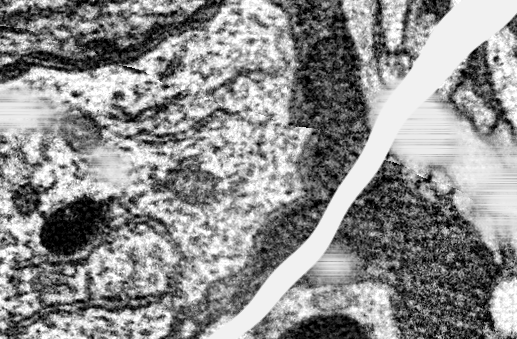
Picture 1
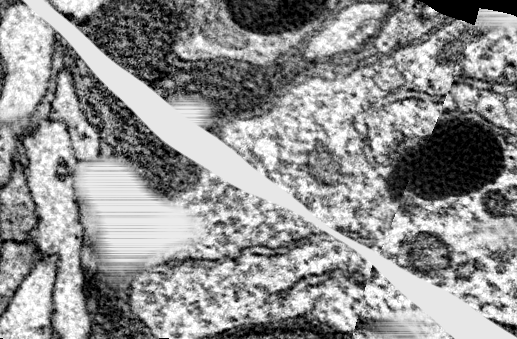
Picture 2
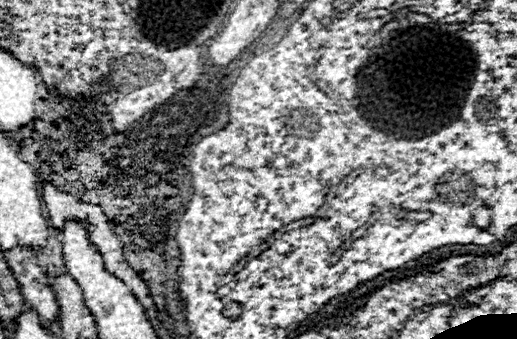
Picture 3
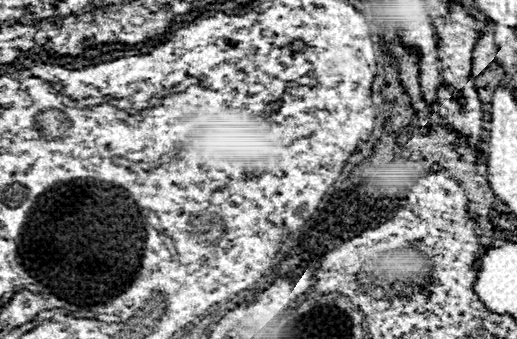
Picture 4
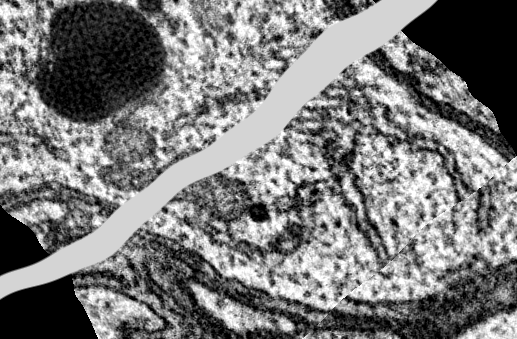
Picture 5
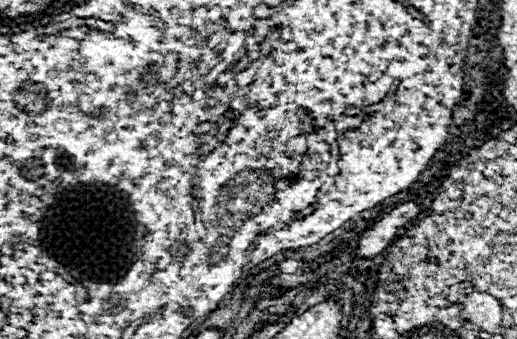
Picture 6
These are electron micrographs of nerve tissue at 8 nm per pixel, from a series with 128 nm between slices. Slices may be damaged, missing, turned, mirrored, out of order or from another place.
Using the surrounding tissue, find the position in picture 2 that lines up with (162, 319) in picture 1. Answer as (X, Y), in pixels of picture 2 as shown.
(405, 64)

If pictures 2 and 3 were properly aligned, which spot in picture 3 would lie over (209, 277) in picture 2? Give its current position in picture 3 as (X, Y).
(268, 268)

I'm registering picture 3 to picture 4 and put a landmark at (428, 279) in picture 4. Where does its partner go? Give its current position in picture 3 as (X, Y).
(78, 79)

